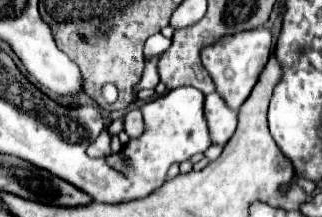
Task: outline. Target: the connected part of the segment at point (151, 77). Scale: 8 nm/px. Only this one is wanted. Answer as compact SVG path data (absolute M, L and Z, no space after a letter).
M159 56L147 58L147 64L145 64L145 74L143 74L141 82L137 84L137 90L141 90L141 88L155 88L155 86L159 84L159 74L157 74L157 60L159 60Z

